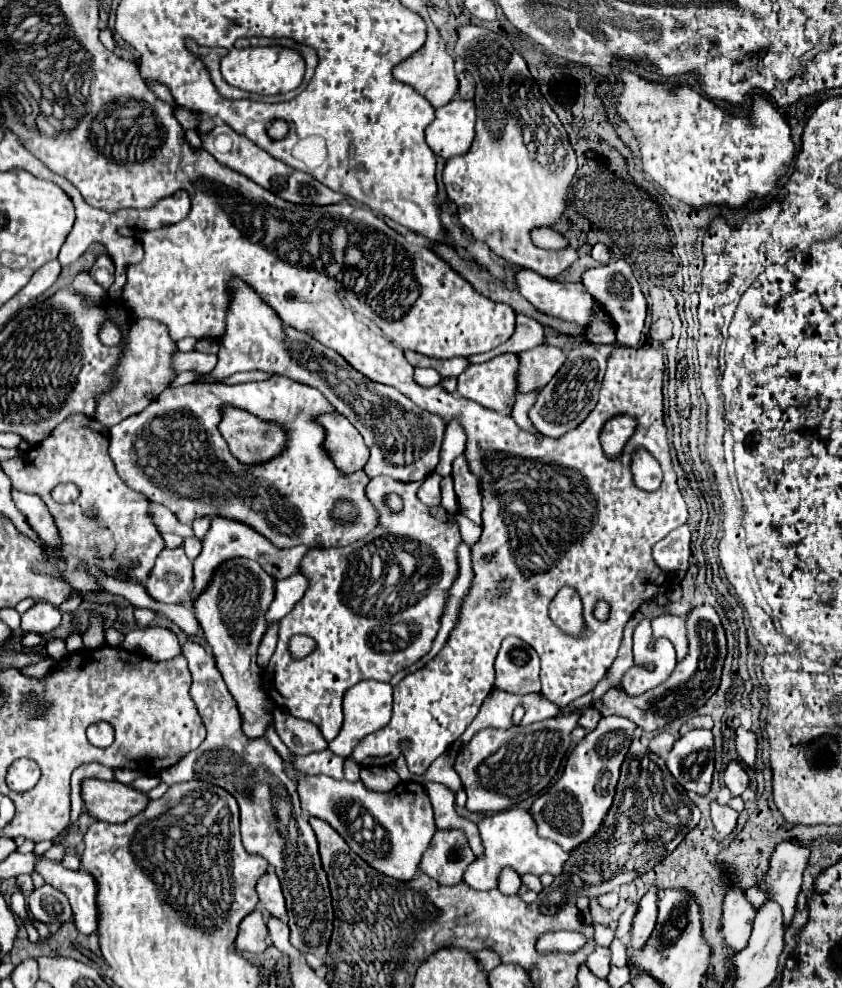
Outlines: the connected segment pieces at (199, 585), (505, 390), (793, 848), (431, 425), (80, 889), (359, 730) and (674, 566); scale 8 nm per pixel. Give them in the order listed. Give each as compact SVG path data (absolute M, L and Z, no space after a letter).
M212 518L210 522L210 530L206 532L206 536L202 538L202 552L198 554L198 558L194 560L194 596L198 596L206 584L210 582L216 566L224 560L236 558L236 556L246 556L252 558L256 562L262 564L262 568L272 576L272 578L286 578L290 574L298 572L298 564L302 560L302 556L306 554L306 546L294 546L288 550L280 550L278 546L272 546L272 542L268 542L268 538L264 538L260 532L252 530L252 526L232 520L232 518Z
M500 354L488 362L470 364L458 378L458 394L510 416L516 400L518 366L516 354Z
M782 842L770 858L768 872L758 882L758 888L766 894L766 898L772 898L780 904L784 916L784 930L788 930L794 916L796 898L802 886L802 872L806 868L808 856L808 848L792 842Z
M226 314L226 330L216 344L216 368L196 382L222 382L224 378L246 370L264 370L288 376L320 390L336 412L344 414L362 434L370 450L370 460L364 466L368 478L390 476L400 482L418 482L428 476L428 472L434 472L446 430L444 422L430 412L418 410L418 406L406 396L390 396L388 386L372 382L354 370L340 354L312 336L298 332L292 326L284 326L276 314Z
M38 860L34 866L42 878L54 888L62 890L72 906L74 924L82 934L96 934L98 930L98 906L96 906L96 882L86 870L68 870L60 862Z
M364 680L348 688L344 694L344 726L340 734L332 740L332 752L346 758L364 736L380 730L390 720L390 714L392 714L392 686L388 682Z
M680 526L672 530L668 536L664 536L660 542L652 548L654 562L660 566L660 570L668 574L676 574L678 570L688 568L690 558L690 530L688 526Z

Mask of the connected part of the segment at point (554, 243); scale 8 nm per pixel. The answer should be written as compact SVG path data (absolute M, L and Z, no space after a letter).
M550 228L532 230L530 238L536 246L542 246L542 248L564 248L564 246L568 246L568 242L558 232L554 232Z

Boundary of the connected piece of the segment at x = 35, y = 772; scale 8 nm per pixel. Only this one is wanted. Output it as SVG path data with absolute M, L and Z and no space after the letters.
M20 758L8 768L6 784L10 788L32 788L40 778L40 768L30 758Z

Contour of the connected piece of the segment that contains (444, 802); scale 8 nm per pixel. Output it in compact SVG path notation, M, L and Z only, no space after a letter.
M430 782L426 784L426 792L428 792L432 808L434 808L436 828L438 830L460 830L462 834L466 834L468 844L472 846L472 852L476 856L480 856L482 844L480 844L480 836L478 836L478 826L456 812L454 792L450 792L442 784L430 784Z

